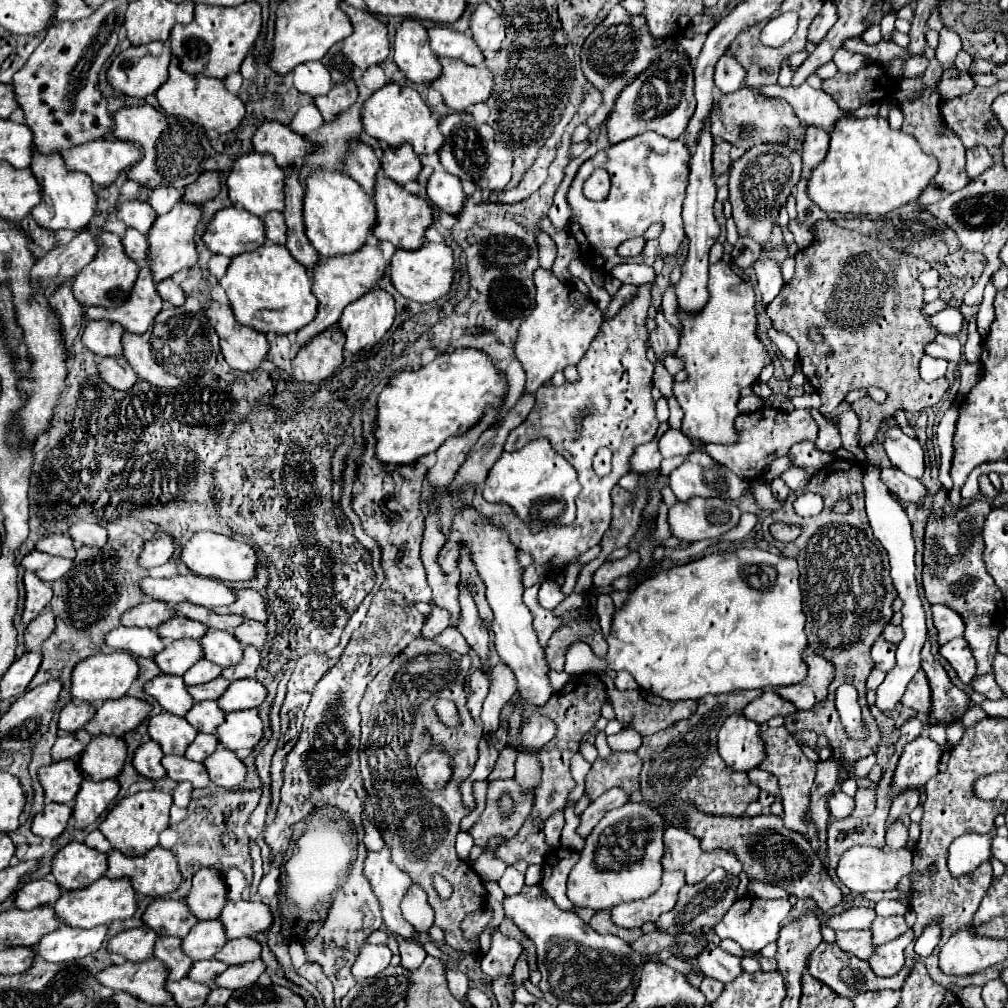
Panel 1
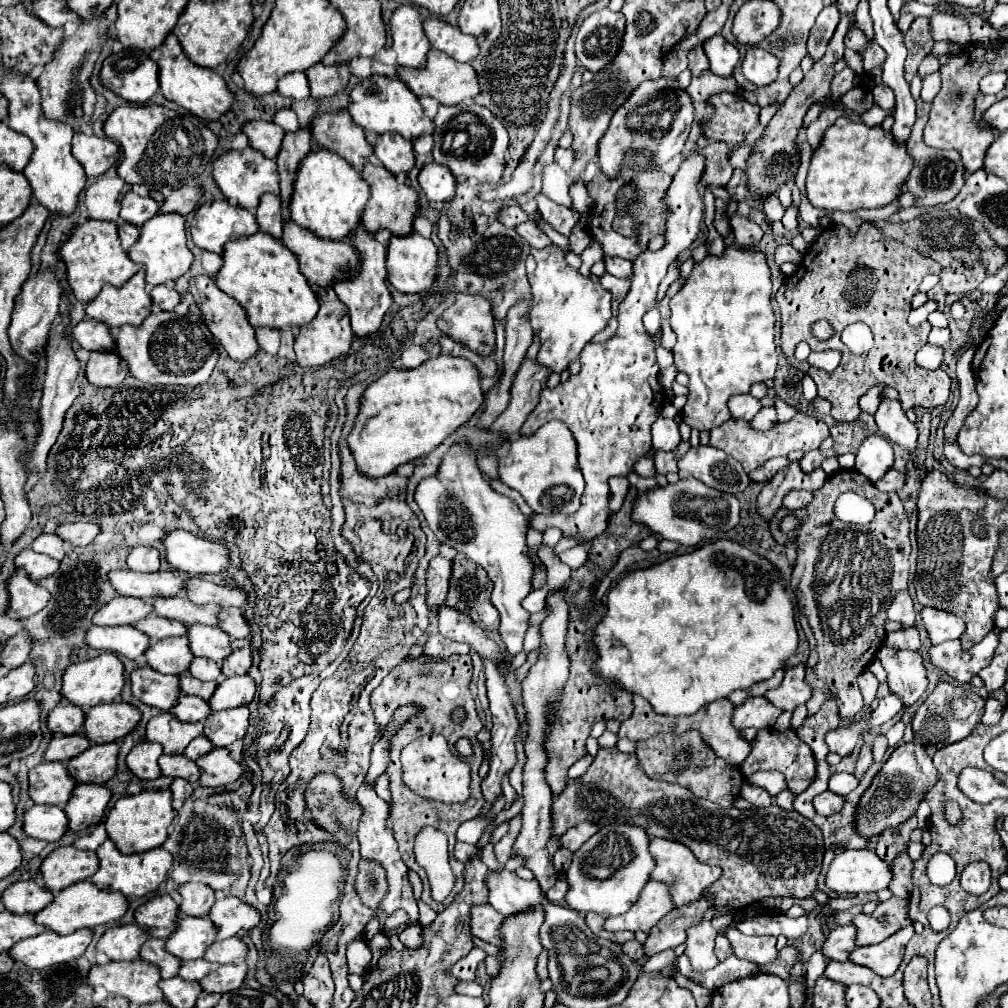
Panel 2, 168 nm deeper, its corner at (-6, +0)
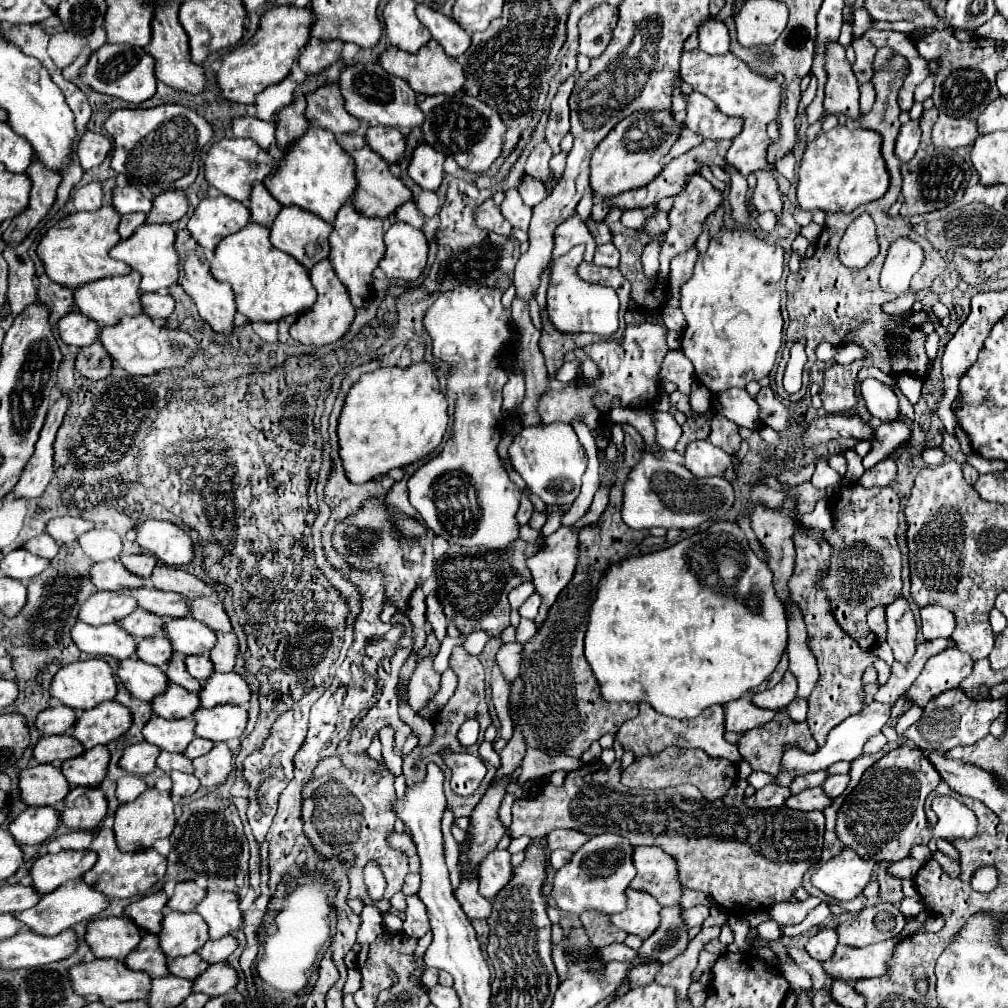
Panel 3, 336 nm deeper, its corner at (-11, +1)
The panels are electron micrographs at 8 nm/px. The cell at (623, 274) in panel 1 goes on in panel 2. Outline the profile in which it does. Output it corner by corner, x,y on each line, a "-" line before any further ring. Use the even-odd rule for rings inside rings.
605,256
603,258
605,262
605,270
617,278
629,278
631,276
631,262
625,260
625,258
611,258
611,256

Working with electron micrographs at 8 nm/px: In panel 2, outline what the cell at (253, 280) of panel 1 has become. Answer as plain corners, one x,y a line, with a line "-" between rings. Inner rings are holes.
257,232
241,240
229,240
223,250
223,266
215,274
215,284
235,298
247,312
247,320
253,328
289,328
309,324
317,310
319,302
305,276
297,268
297,258
273,236

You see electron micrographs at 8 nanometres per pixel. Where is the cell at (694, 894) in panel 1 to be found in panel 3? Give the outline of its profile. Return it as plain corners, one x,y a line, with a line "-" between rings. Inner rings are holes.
636,963
634,969
630,971
630,987
652,983
658,971
660,971
660,963

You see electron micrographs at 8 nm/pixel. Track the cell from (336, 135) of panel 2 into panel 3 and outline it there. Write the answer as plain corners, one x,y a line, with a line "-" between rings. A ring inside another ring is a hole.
338,85
322,87
314,95
308,95
306,101
308,101
306,119
314,127
322,127
334,133
336,137
354,133
360,127
360,121
354,119
344,109
344,99
342,99

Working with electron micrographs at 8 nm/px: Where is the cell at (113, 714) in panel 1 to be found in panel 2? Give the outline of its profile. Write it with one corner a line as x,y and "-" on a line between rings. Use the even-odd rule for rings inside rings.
125,702
97,704
85,716
83,736
91,744
109,744
135,730
139,720
141,714
131,704

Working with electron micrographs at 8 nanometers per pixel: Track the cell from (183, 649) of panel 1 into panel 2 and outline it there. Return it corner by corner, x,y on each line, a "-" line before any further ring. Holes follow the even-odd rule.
185,636
159,640
151,644
143,656
147,664
161,674
181,674
189,668
193,660
193,654
189,652
189,642
185,640

